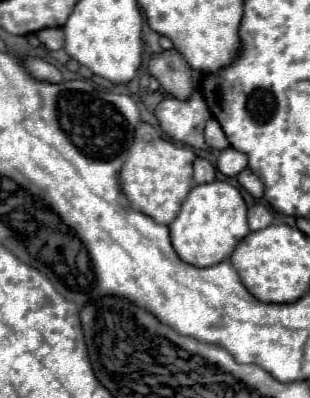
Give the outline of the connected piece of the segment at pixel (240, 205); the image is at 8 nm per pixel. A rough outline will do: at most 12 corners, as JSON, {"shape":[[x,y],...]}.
{"shape":[[226,181],[196,185],[170,223],[172,247],[216,265],[250,233]]}

